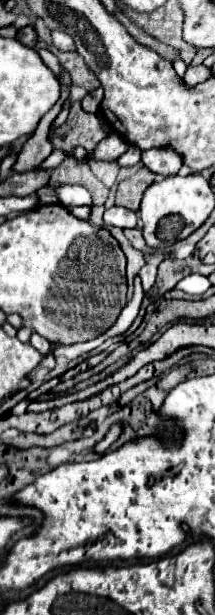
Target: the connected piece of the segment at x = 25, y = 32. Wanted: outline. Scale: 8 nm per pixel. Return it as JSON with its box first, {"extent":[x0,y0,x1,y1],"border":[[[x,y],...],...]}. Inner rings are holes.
{"extent":[17,26,37,46],"border":[[[25,26],[25,28],[21,28],[21,30],[17,32],[17,40],[19,40],[21,44],[25,44],[25,46],[33,46],[35,40],[37,40],[37,34],[35,34],[35,30],[33,30],[31,26]]]}

